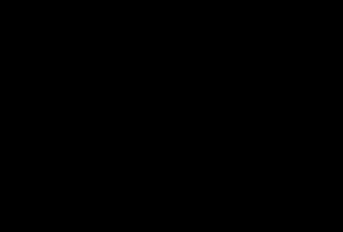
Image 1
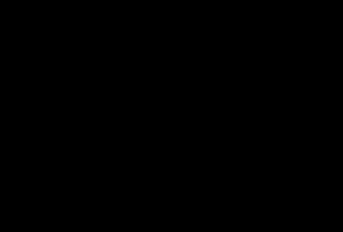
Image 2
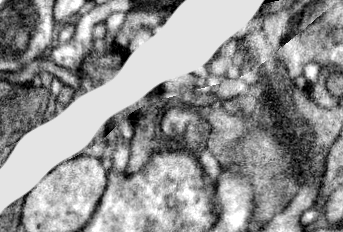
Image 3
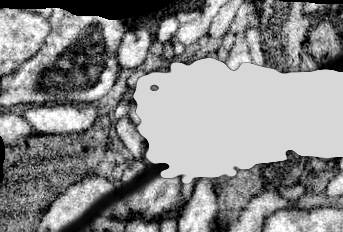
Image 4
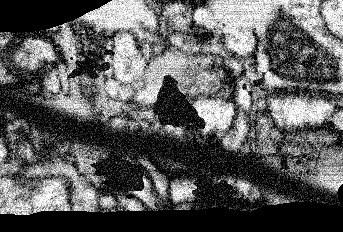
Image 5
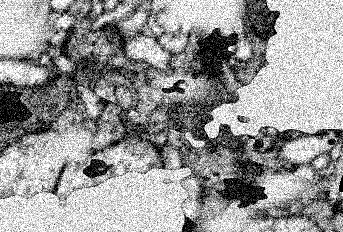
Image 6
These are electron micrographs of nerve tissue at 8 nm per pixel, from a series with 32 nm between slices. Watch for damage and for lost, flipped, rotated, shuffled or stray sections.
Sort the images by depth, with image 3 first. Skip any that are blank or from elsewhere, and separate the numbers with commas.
3, 6, 4, 5

